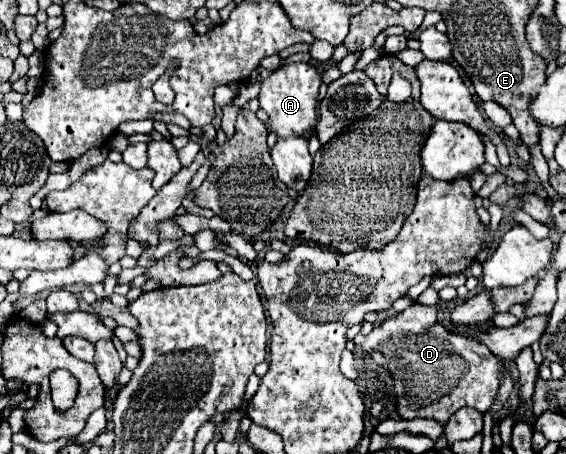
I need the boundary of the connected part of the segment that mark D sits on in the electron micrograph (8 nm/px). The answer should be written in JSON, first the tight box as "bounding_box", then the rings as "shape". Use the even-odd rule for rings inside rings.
{"bounding_box":[353,304,502,424],"shape":[[[412,304],[394,318],[374,326],[370,334],[358,334],[353,341],[392,376],[396,412],[400,418],[434,418],[446,424],[450,416],[464,406],[472,406],[484,414],[494,404],[494,396],[498,396],[502,382],[500,360],[484,344],[478,344],[478,340],[438,324],[436,314],[438,306]],[[412,324],[416,324],[414,330],[410,328]]]}

